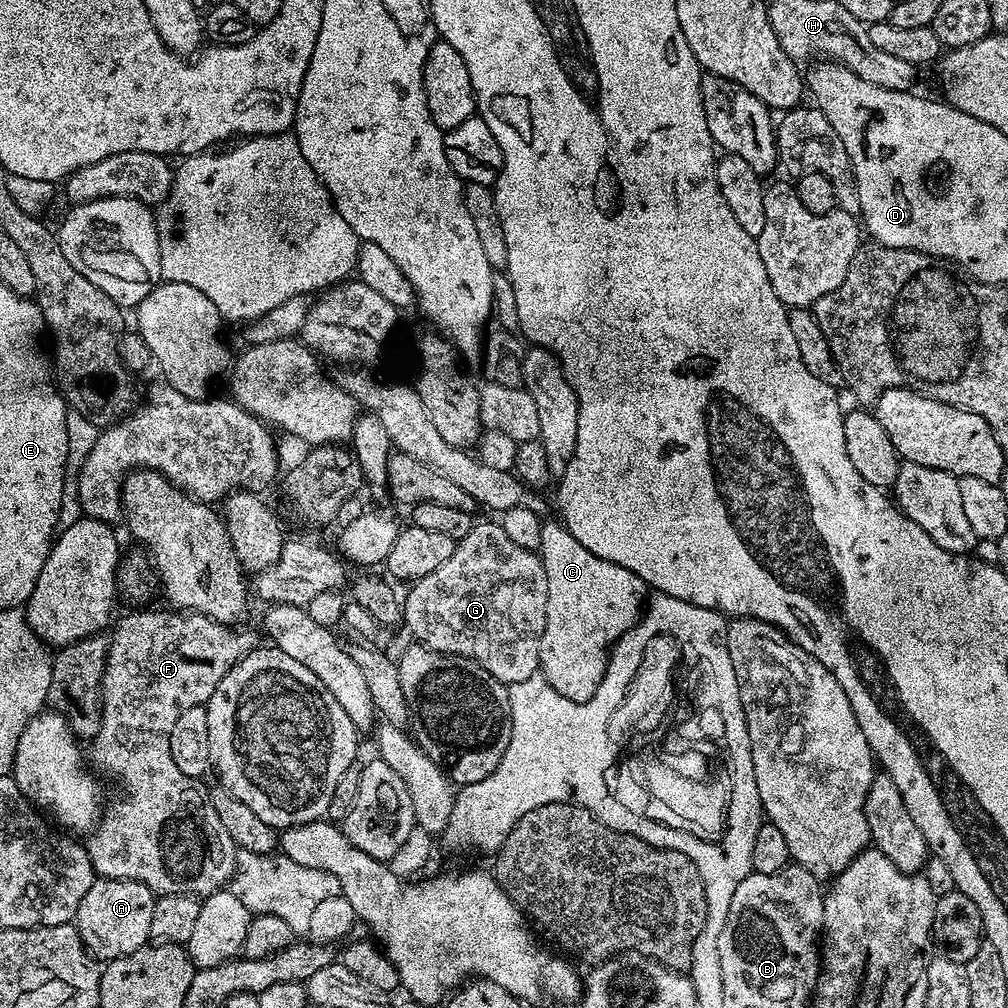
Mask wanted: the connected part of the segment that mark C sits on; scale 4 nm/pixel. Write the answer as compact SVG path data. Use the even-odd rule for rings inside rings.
M545 519L541 526L541 544L538 549L540 560L545 566L548 593L546 594L545 628L541 632L539 671L564 700L586 702L594 698L608 665L610 649L620 637L626 635L646 607L646 585L638 574L590 554L574 534L565 528L559 519Z

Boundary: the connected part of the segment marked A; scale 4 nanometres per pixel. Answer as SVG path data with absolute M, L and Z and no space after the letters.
M97 878L92 881L90 890L86 890L82 902L78 902L74 923L82 942L97 961L117 960L149 943L156 898L150 886L137 880Z

